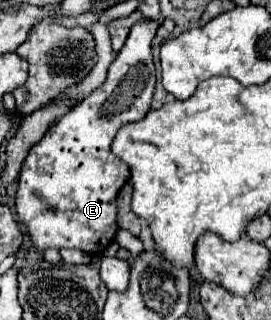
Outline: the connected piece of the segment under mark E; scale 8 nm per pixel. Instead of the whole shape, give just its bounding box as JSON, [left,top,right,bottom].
[16,20,160,256]

